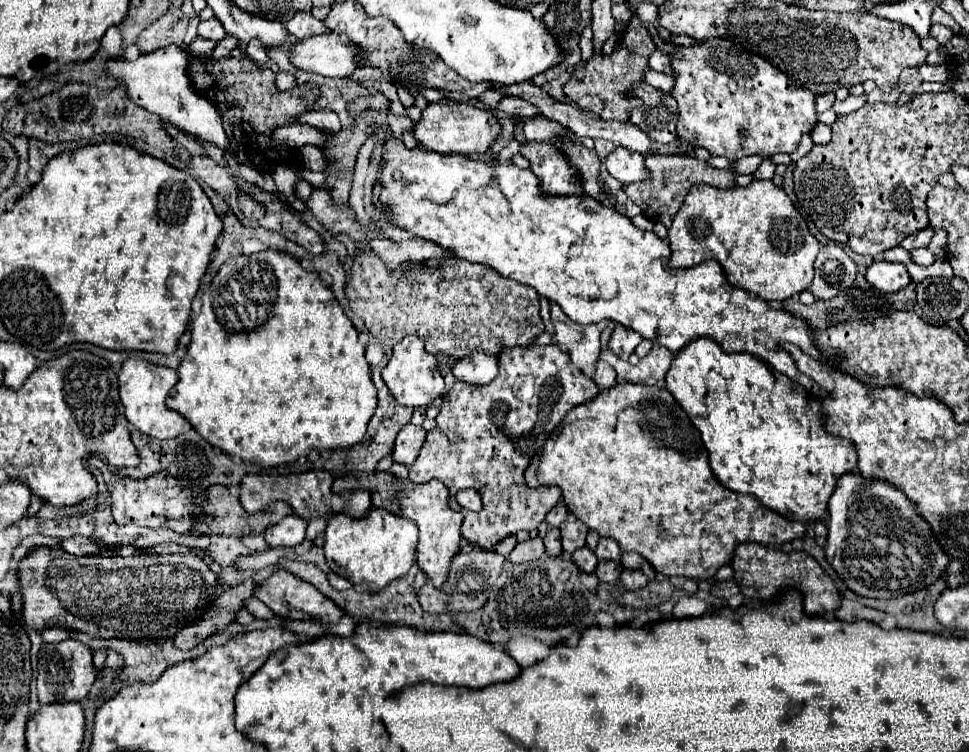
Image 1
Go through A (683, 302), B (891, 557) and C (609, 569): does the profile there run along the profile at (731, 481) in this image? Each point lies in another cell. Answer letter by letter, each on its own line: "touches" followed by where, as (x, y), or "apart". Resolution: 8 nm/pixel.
A: touches (752, 355)
B: touches (834, 490)
C: apart

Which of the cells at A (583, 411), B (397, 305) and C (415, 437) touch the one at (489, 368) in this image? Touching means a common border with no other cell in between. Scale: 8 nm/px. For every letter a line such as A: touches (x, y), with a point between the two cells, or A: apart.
A: apart
B: touches (478, 351)
C: apart

